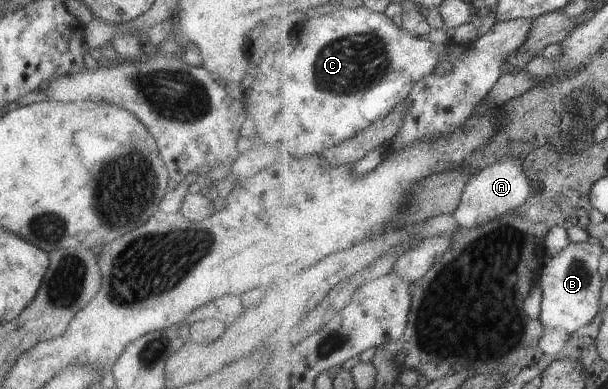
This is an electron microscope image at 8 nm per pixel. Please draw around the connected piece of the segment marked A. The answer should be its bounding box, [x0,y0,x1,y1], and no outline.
[453,156,532,228]

